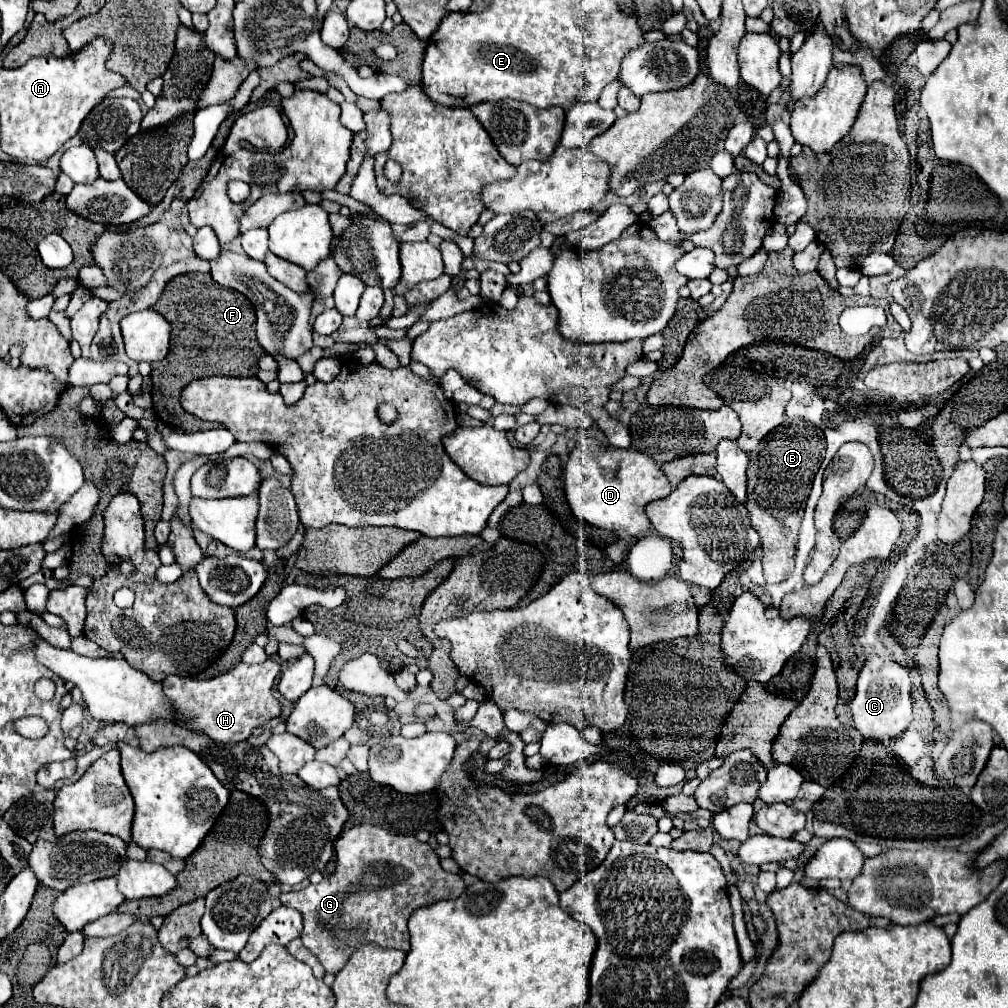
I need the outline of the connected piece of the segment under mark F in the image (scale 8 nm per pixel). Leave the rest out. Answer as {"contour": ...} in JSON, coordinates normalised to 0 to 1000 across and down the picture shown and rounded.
{"contour":[[[189,270],[189,272],[180,272],[180,274],[174,274],[172,278],[168,278],[160,296],[152,304],[152,308],[158,310],[170,321],[168,351],[166,351],[166,355],[162,355],[162,359],[150,361],[150,377],[152,377],[150,395],[152,395],[152,407],[154,407],[156,415],[164,421],[184,425],[184,429],[199,429],[199,427],[217,425],[217,421],[201,419],[201,417],[193,415],[191,411],[184,409],[178,403],[178,393],[180,393],[180,387],[189,377],[195,377],[201,373],[211,373],[211,371],[255,373],[255,369],[257,369],[255,359],[263,351],[263,347],[259,345],[259,341],[255,339],[255,333],[253,333],[253,306],[251,306],[251,302],[235,288],[225,288],[221,284],[213,284],[213,280],[207,272]]]}

